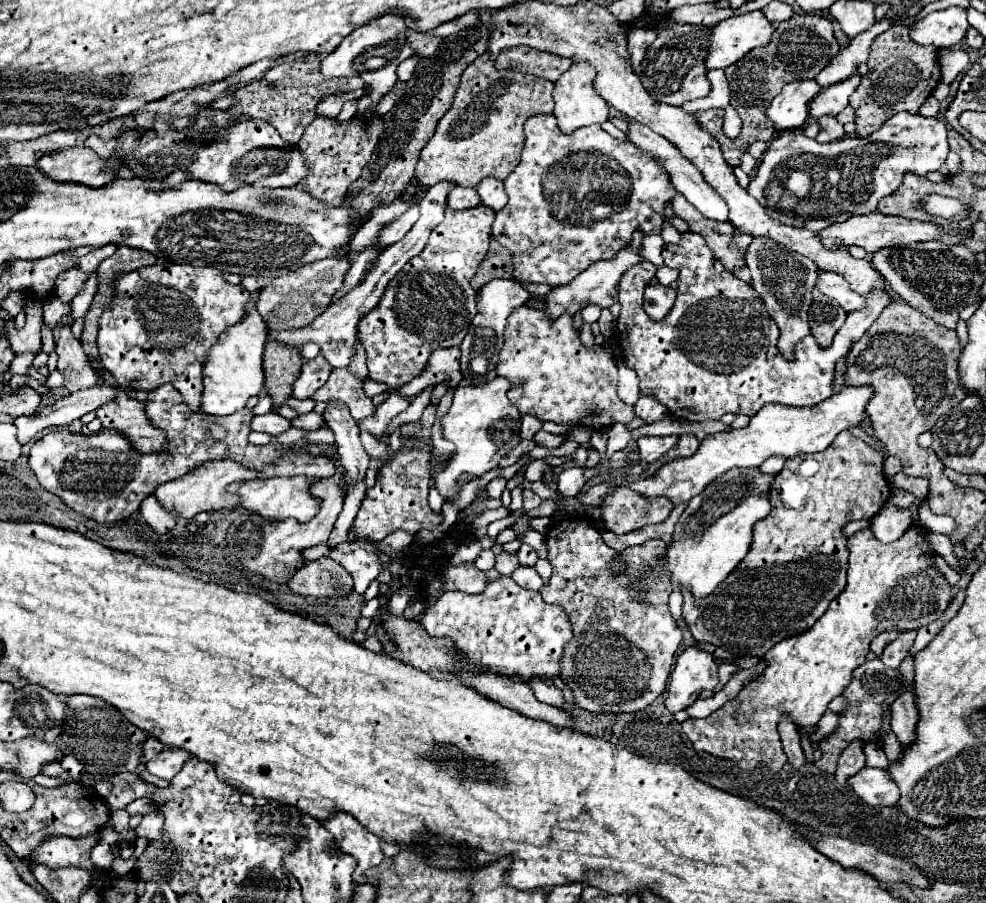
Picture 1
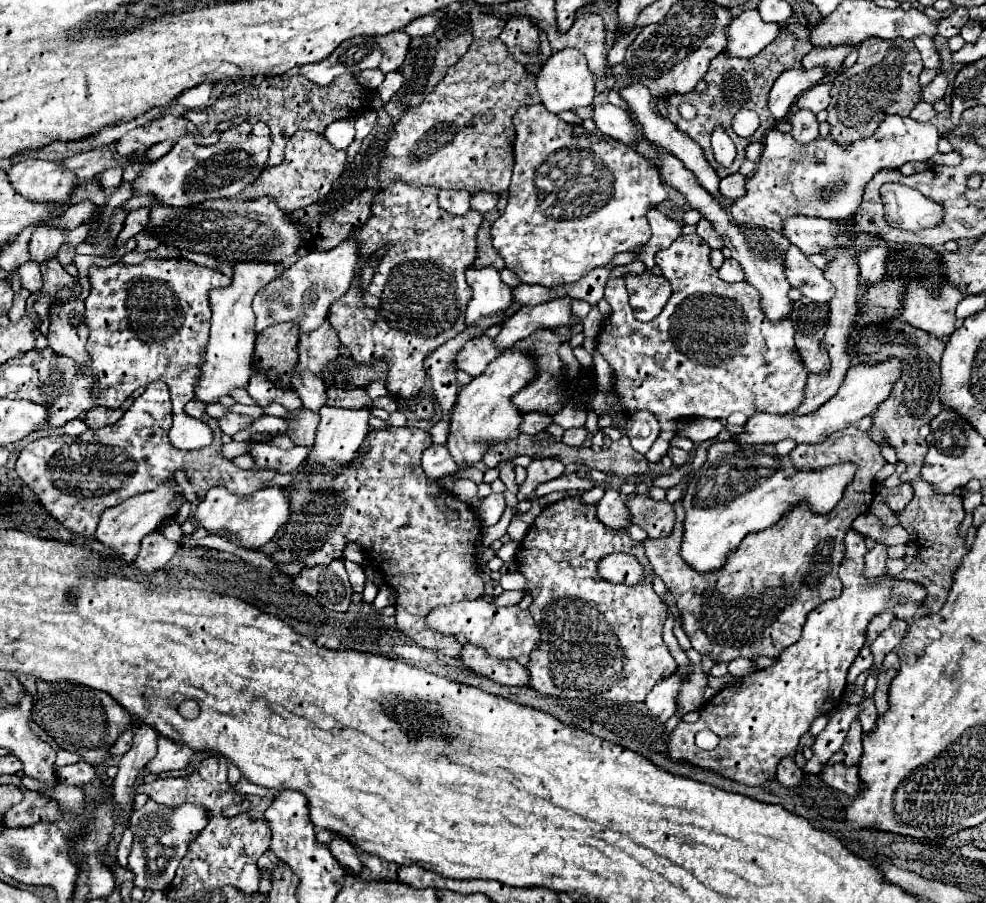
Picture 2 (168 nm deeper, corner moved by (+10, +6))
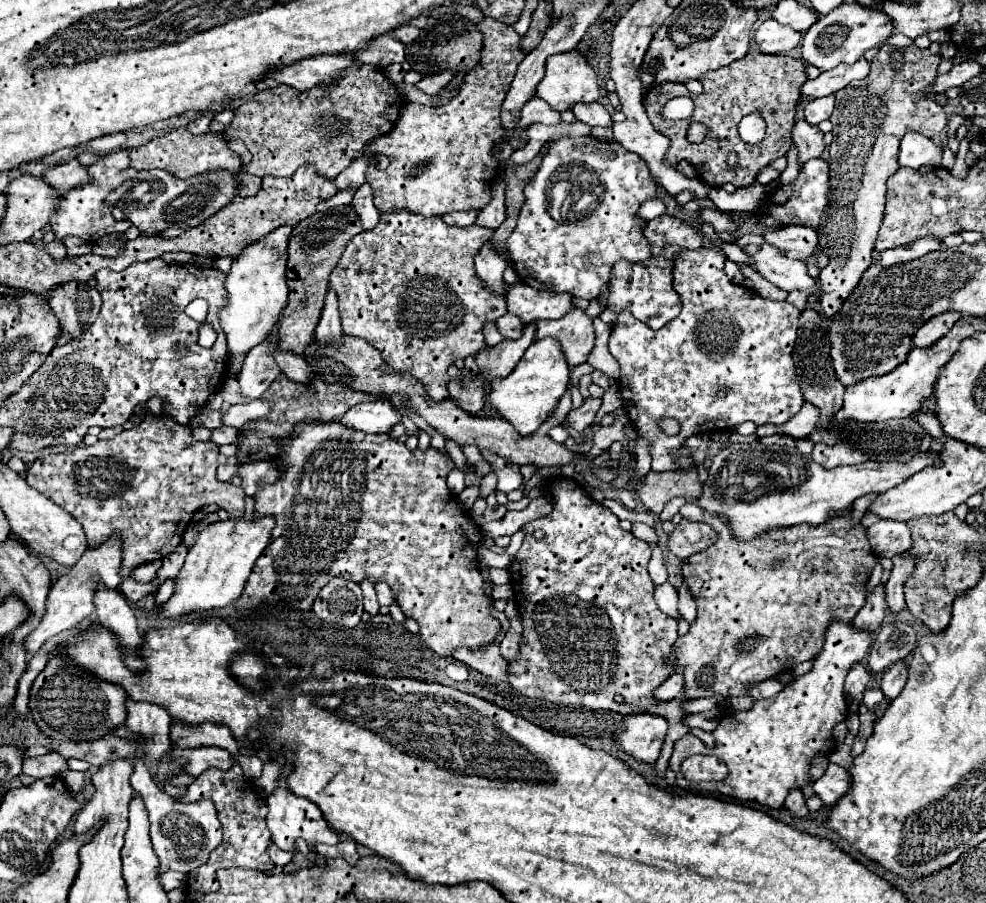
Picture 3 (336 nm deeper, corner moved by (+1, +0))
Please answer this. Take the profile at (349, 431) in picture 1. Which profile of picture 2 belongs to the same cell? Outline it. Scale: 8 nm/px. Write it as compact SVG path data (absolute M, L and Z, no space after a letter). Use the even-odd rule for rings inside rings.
M296 373L292 375L292 385L298 391L306 409L318 411L326 405L326 385L322 377L312 377L312 373Z

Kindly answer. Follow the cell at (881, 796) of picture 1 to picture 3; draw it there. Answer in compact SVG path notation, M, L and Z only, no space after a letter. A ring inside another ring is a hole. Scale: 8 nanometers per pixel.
M829 763L823 777L819 777L813 783L813 789L815 789L815 795L823 801L823 805L835 805L847 793L849 783L851 783L851 779L849 779L847 769L839 767L835 763Z

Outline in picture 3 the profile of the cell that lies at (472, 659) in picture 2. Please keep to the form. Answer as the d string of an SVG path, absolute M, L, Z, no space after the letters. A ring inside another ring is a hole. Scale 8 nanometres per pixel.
M493 641L483 645L483 647L479 647L479 649L459 647L459 649L455 649L451 653L451 657L455 661L461 661L467 667L487 675L487 677L507 681L505 679L505 675L507 675L507 659L503 659L503 655L499 653L499 645L493 643Z

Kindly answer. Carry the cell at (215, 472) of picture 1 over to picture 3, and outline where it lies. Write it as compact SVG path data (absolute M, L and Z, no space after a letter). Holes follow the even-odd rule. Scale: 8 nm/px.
M111 537L107 543L103 543L97 549L87 549L85 555L77 561L77 565L71 567L71 571L63 577L59 577L49 595L47 595L47 611L41 619L41 623L37 625L35 631L31 631L25 639L23 639L23 647L27 653L37 653L39 647L51 639L53 635L67 631L71 627L75 627L81 619L91 617L95 607L93 607L93 591L95 591L95 577L99 577L109 589L115 589L123 579L119 575L119 567L121 567L121 539Z

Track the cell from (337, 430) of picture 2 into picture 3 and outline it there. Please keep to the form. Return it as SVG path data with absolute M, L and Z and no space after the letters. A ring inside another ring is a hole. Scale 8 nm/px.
M377 399L351 407L341 417L341 423L363 433L387 433L393 425L401 423L401 417L397 415L389 399Z

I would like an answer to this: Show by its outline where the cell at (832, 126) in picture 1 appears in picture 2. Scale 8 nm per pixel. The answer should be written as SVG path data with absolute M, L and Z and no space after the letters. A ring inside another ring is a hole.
M796 111L792 115L792 137L800 143L810 143L812 139L818 137L818 121L812 111Z

